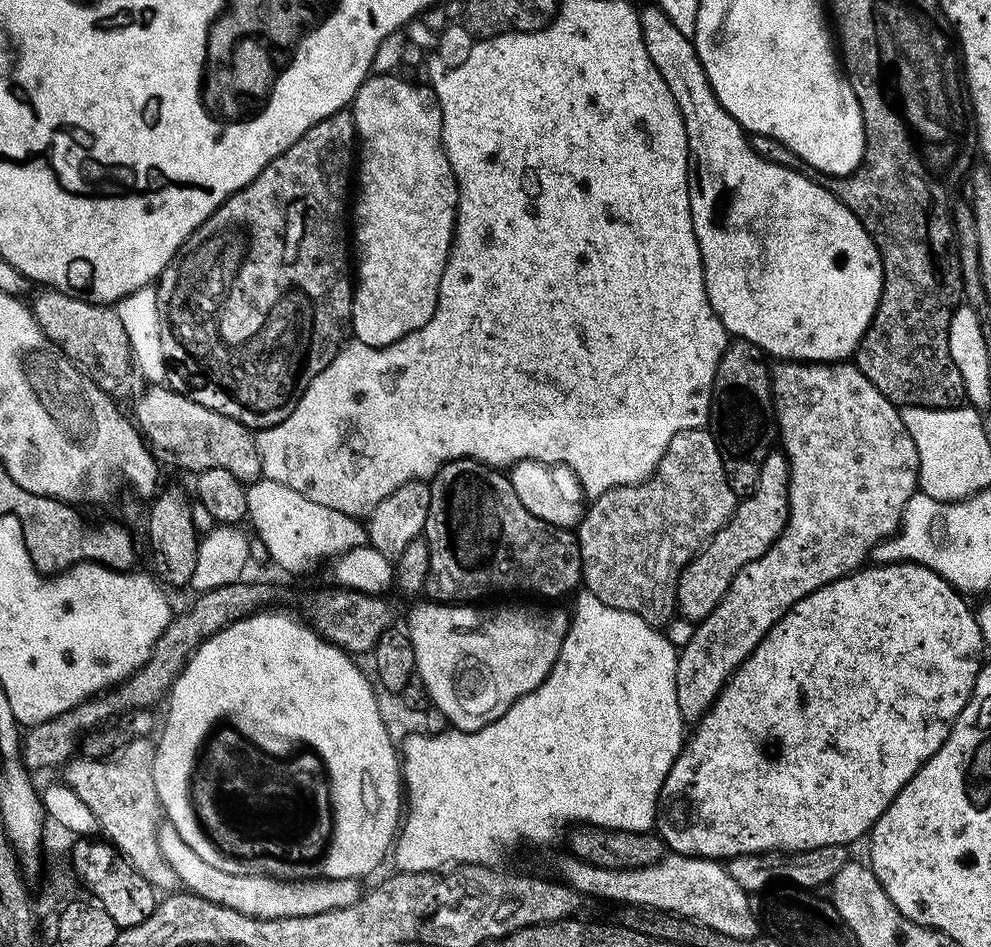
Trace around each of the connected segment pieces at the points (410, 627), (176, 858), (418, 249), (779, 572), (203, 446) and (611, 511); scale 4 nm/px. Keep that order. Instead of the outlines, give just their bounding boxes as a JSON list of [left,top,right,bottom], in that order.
[[406,600,571,732],[158,822,362,918],[350,74,460,348],[676,362,918,722],[134,387,261,482],[575,427,738,629]]

